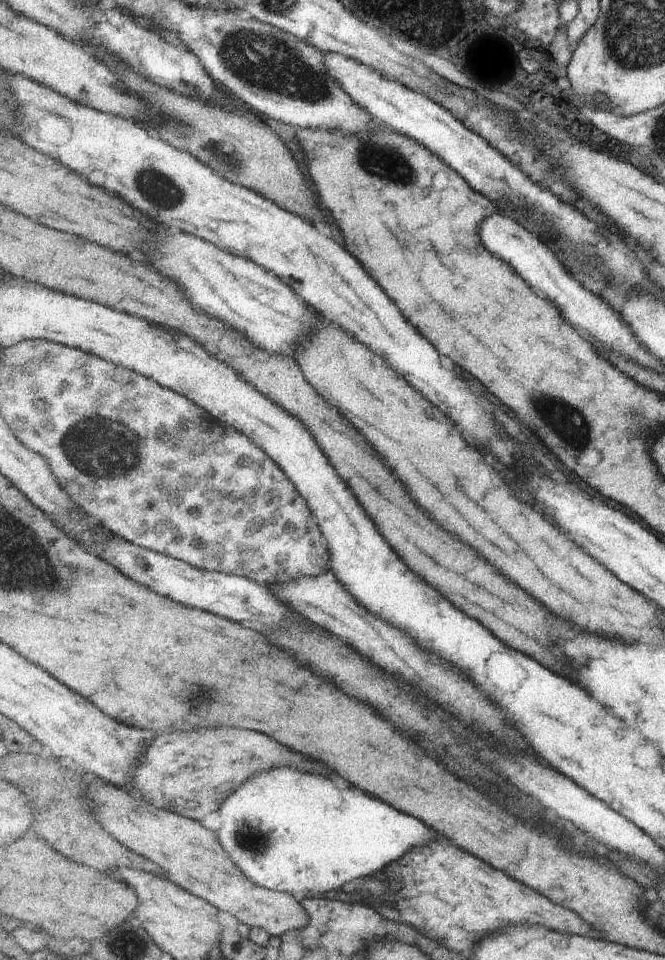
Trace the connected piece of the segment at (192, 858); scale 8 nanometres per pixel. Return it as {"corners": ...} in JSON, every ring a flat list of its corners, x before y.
{"corners":[[88,774,87,783,93,800,98,804,100,822,128,848,160,864,176,884,184,886,193,895,229,912,252,928,265,928,274,936,303,931,311,925,311,914,300,899,292,893,270,890,254,882,229,856,219,834,202,826,200,821,170,810,160,810,144,796,136,794,134,798,126,790]]}

